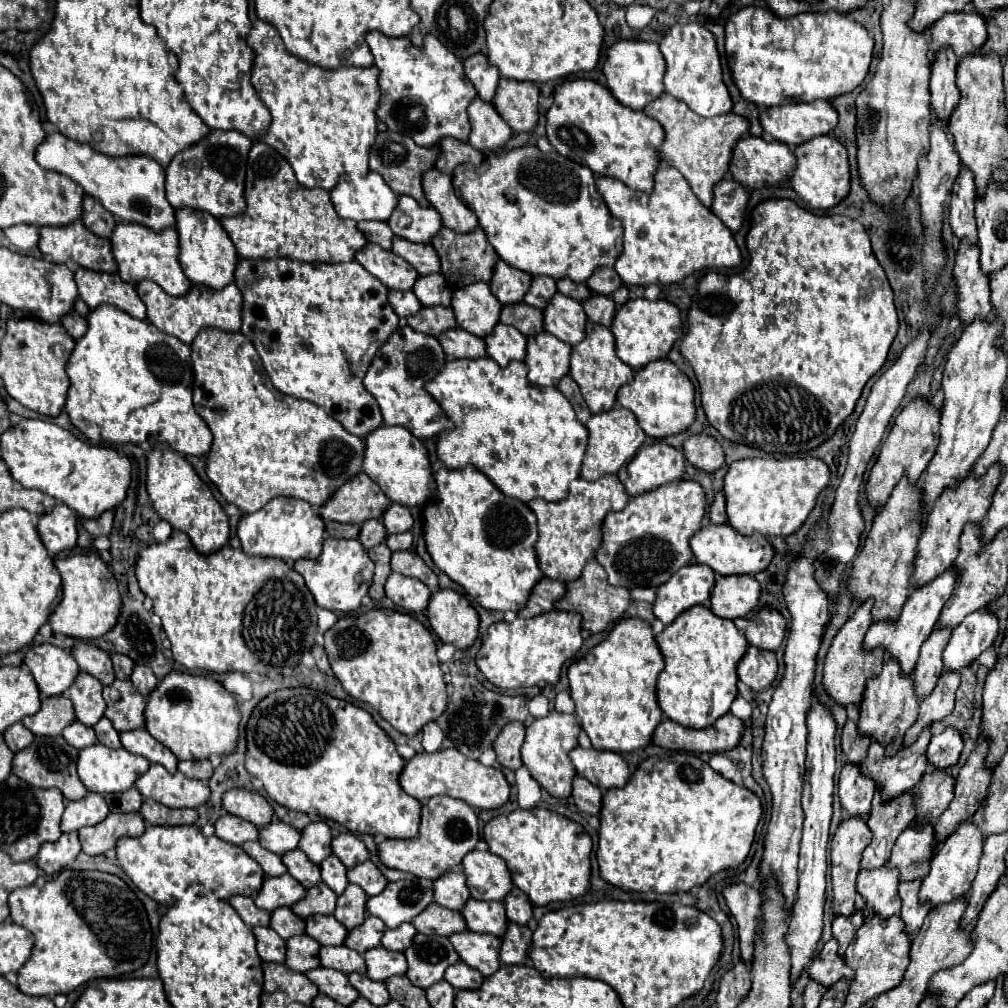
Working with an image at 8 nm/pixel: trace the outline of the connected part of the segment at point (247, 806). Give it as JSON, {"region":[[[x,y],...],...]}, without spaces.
{"region":[[[245,788],[227,790],[223,794],[223,810],[255,824],[257,828],[267,826],[273,816],[269,802],[261,794],[245,790]]]}

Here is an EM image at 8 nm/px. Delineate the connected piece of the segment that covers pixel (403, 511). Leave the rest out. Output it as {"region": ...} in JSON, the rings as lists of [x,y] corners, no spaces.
{"region":[[[389,504],[383,512],[383,524],[389,534],[397,534],[397,532],[411,530],[413,518],[409,514],[409,508],[405,508],[401,504]]]}

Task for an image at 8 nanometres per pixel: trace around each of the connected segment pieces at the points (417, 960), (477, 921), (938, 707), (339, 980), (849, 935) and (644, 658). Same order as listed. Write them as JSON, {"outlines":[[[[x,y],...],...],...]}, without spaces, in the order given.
{"outlines":[[[[415,934],[413,944],[403,954],[407,958],[405,976],[419,988],[443,980],[443,972],[459,960],[449,938],[437,934]]],[[[469,898],[461,908],[461,916],[473,932],[487,932],[495,936],[505,934],[507,918],[503,902],[481,902]]],[[[941,674],[931,696],[921,702],[917,722],[905,732],[903,746],[911,746],[925,728],[929,728],[933,722],[939,722],[953,712],[955,690],[959,688],[959,682],[961,682],[959,674]]],[[[319,966],[319,968],[309,970],[307,978],[319,988],[321,994],[327,994],[329,998],[333,998],[335,1002],[339,1002],[343,1006],[349,1006],[351,1002],[355,1002],[359,998],[357,992],[353,990],[353,986],[349,984],[347,976],[339,970]]],[[[853,914],[853,916],[835,916],[833,918],[833,938],[837,938],[839,942],[839,950],[837,954],[843,956],[849,942],[853,940],[857,928],[863,924],[863,916],[861,914]]],[[[621,618],[603,642],[567,668],[571,698],[581,728],[597,750],[631,752],[645,748],[653,728],[661,722],[655,682],[663,670],[663,656],[655,644],[651,624],[641,618]]]]}

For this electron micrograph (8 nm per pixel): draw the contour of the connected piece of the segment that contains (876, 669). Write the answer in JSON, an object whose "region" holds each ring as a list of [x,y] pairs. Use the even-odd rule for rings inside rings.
{"region":[[[873,600],[861,604],[857,608],[857,612],[853,614],[853,620],[847,620],[843,624],[843,628],[837,632],[837,636],[833,638],[833,644],[825,656],[825,666],[823,666],[823,688],[825,692],[839,704],[839,706],[851,706],[851,704],[859,704],[863,690],[865,690],[865,682],[869,678],[877,678],[877,674],[881,674],[881,666],[883,666],[883,650],[873,650],[873,652],[865,652],[861,648],[863,636],[871,626],[871,606]]]}

